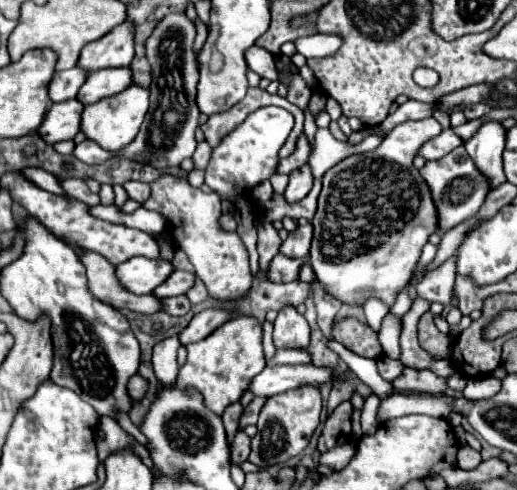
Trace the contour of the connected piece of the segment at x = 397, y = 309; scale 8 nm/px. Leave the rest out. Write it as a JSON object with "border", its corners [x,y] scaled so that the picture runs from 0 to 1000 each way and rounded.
{"border":[[[779,592],[768,606],[764,620],[754,629],[752,639],[762,641],[762,645],[770,647],[772,651],[789,637],[793,624],[797,620],[795,610],[791,608],[785,592]]]}

